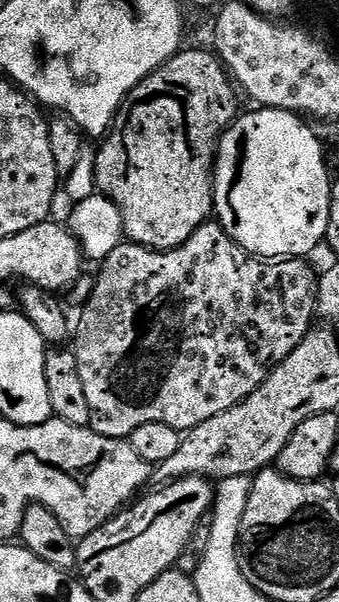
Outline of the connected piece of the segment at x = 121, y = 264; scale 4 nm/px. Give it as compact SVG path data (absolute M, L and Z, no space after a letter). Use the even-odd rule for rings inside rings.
M206 223L187 239L185 245L178 249L158 251L145 249L142 245L122 243L100 262L101 269L93 281L93 290L88 301L84 302L81 313L81 326L77 329L77 346L75 352L80 364L80 375L89 400L90 414L95 418L95 428L104 437L128 438L133 429L143 427L147 423L167 424L178 431L188 431L213 422L215 415L235 407L243 399L250 397L257 388L265 382L267 375L280 363L284 357L291 355L295 347L301 345L301 340L314 328L315 306L317 304L318 274L313 274L310 262L305 259L285 259L280 263L270 263L258 259L245 252L230 234L226 233L220 223Z

